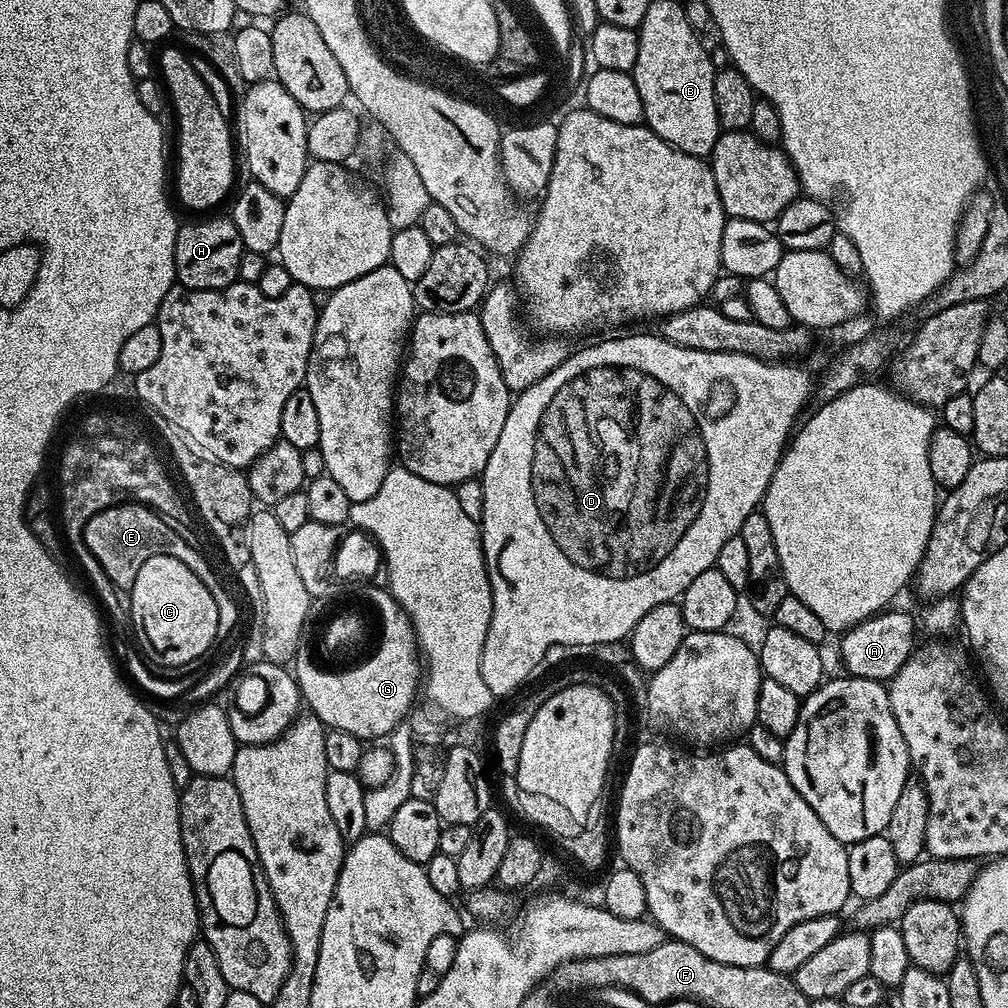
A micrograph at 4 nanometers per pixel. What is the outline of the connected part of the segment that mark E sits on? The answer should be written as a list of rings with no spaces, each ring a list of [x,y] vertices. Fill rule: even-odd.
[[[115,504],[84,523],[82,542],[88,552],[94,554],[98,566],[102,566],[112,585],[118,590],[130,590],[134,586],[134,578],[138,578],[138,570],[142,570],[150,558],[173,556],[186,566],[190,566],[192,560],[203,562],[206,559],[201,549],[191,548],[168,524],[171,523],[147,504]]]

